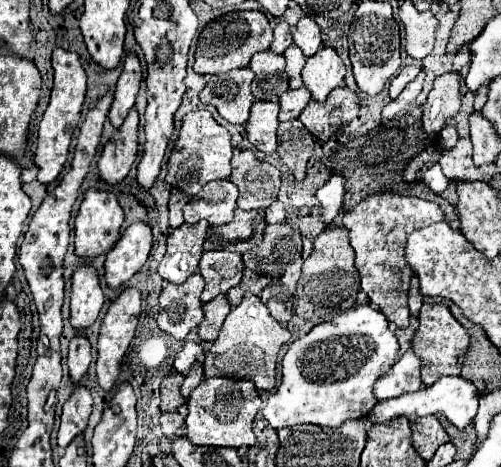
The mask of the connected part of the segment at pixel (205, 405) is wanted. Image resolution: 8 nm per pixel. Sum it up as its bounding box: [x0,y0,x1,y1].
[186,378,260,446]

